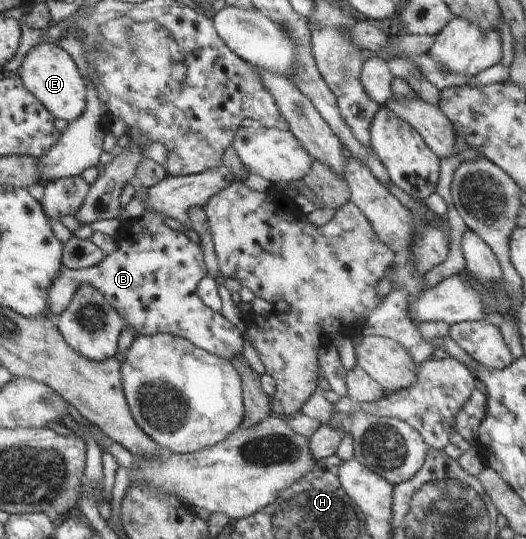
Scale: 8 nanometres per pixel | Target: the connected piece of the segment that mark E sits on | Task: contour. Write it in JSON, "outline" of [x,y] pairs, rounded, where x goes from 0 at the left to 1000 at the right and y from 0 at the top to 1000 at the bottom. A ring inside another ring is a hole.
{"outline":[[[82,76],[65,85],[40,109],[30,130],[44,160],[59,173],[103,219],[120,219],[127,226],[150,219],[163,202],[163,156],[143,115],[124,91],[105,80]]]}

